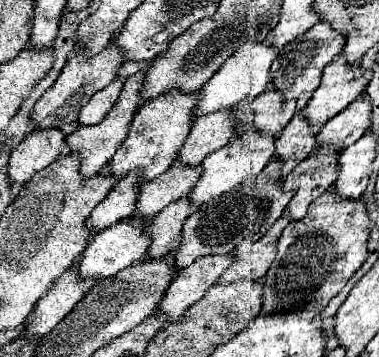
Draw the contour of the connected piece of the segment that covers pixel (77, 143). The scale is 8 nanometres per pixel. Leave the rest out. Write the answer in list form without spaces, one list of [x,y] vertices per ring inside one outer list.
[[[151,61],[149,63],[143,63],[143,67],[139,69],[139,73],[127,77],[117,103],[113,105],[113,109],[105,115],[105,119],[101,123],[97,123],[97,125],[79,125],[71,135],[67,135],[69,149],[75,151],[75,153],[79,153],[79,157],[81,157],[81,175],[83,177],[97,175],[113,159],[117,147],[125,141],[127,131],[129,131],[129,123],[133,121],[135,111],[145,101],[145,99],[141,99],[141,81],[145,81],[145,75],[147,75],[147,69],[149,67],[151,67]]]

